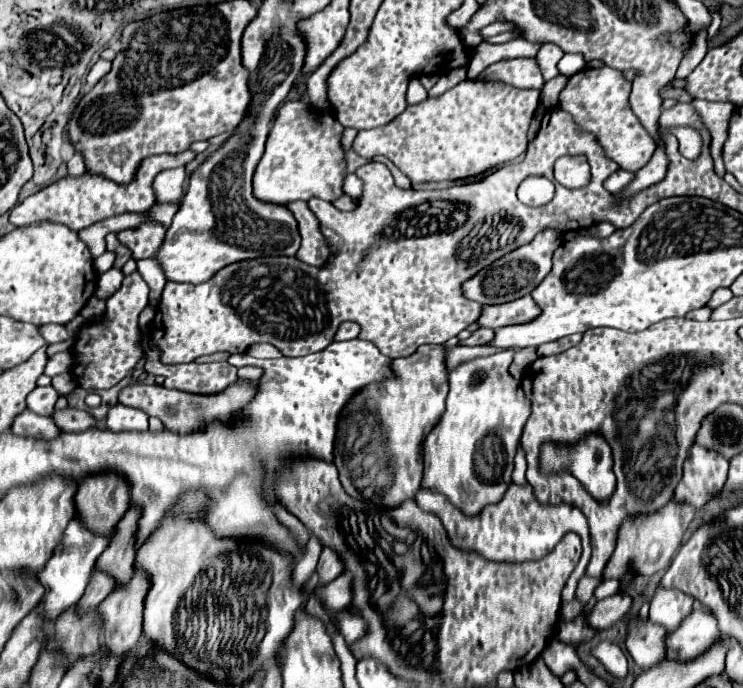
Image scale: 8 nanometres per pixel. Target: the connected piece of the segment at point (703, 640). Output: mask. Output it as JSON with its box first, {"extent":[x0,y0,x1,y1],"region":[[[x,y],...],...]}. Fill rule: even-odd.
{"extent":[666,612,722,660],"region":[[[692,612],[676,632],[666,638],[666,658],[694,660],[700,652],[706,652],[722,632],[716,628],[716,618],[710,612]]]}

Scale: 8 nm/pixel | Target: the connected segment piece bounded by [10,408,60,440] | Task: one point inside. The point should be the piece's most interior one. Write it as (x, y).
(27, 424)

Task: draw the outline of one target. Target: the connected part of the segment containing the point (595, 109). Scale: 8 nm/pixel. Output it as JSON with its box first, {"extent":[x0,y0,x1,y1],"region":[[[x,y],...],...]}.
{"extent":[558,66,656,172],"region":[[[608,66],[598,70],[586,68],[570,76],[566,88],[560,92],[558,106],[574,118],[578,128],[596,136],[598,144],[604,148],[604,154],[610,160],[614,160],[622,170],[636,172],[652,158],[656,144],[630,110],[628,96],[630,96],[630,82],[622,78],[622,72]]]}

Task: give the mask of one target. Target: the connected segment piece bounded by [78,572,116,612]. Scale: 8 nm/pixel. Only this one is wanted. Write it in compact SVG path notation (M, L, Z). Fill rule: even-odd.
M94 572L82 600L78 600L80 612L86 612L88 608L96 608L114 590L114 586L116 586L114 578L110 578L108 574L102 574L102 572Z

